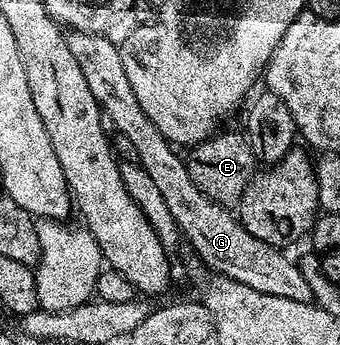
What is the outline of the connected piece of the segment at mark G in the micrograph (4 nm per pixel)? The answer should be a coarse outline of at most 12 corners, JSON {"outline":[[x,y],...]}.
{"outline":[[65,41],[95,102],[134,144],[180,235],[214,273],[314,303],[296,259],[195,186],[139,106],[120,47]]}

